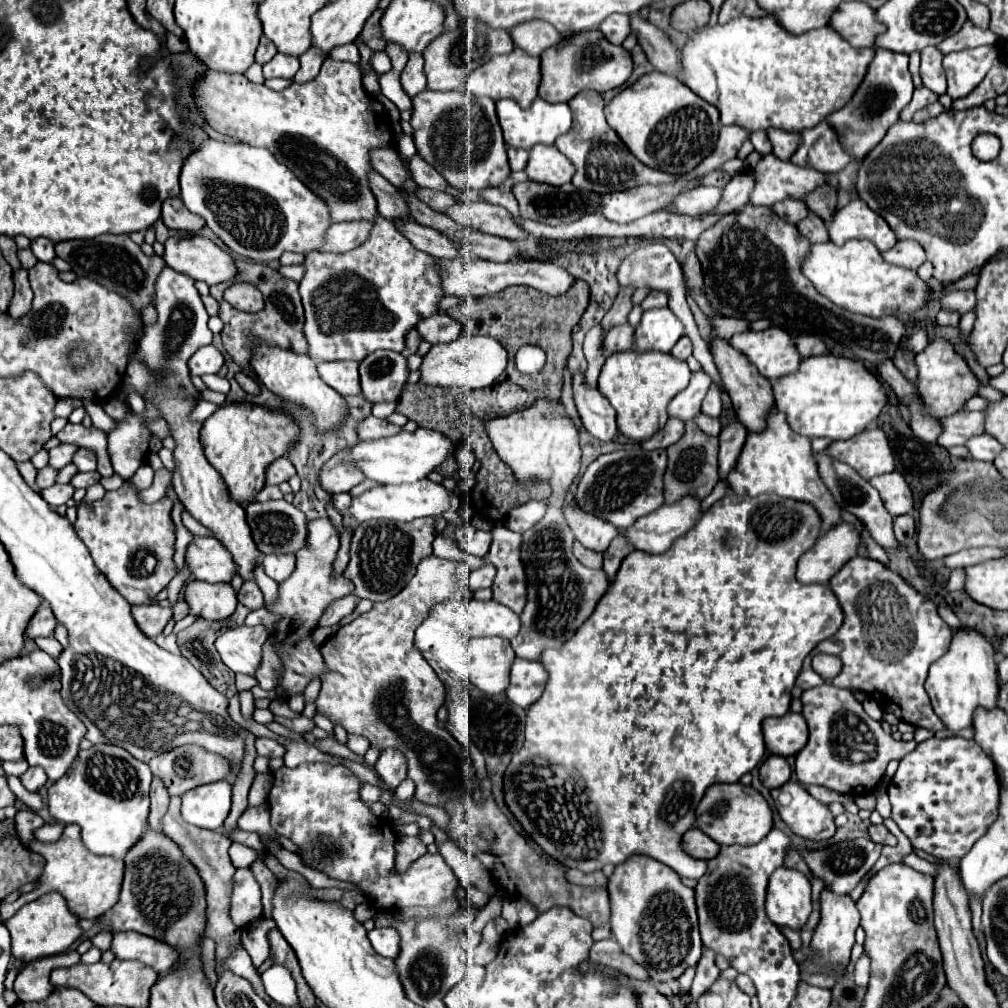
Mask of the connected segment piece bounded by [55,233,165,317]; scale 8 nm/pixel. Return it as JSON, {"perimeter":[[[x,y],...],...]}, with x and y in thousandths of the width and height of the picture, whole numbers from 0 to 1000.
{"perimeter":[[[98,233],[94,237],[70,237],[55,241],[55,251],[70,263],[70,269],[76,275],[86,275],[100,281],[106,287],[114,287],[118,293],[124,293],[132,301],[134,311],[140,314],[140,309],[154,299],[154,277],[164,265],[164,259],[158,253],[146,255],[128,233]]]}

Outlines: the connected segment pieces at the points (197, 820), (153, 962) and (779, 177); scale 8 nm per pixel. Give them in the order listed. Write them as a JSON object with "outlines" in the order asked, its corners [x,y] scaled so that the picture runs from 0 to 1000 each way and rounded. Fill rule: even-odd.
{"outlines":[[[[221,773],[193,781],[182,787],[180,795],[182,814],[201,822],[219,822],[229,803],[229,777]]],[[[134,924],[114,926],[110,943],[114,945],[114,951],[118,953],[140,953],[152,959],[160,967],[168,963],[172,955],[178,951],[176,941],[168,939],[162,934],[156,934],[152,930],[146,930]]],[[[759,154],[747,172],[751,174],[751,182],[743,199],[747,203],[761,205],[777,197],[797,197],[801,189],[807,189],[822,180],[820,174],[809,168],[791,166],[785,160],[771,158],[769,154]]]]}

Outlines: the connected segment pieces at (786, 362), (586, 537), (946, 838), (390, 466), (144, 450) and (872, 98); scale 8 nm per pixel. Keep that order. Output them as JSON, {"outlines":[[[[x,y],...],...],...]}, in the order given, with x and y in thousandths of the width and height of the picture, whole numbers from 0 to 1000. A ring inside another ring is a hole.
{"outlines":[[[[775,324],[739,328],[727,332],[723,340],[739,350],[753,370],[765,378],[789,370],[795,360],[795,352],[787,340],[787,334],[781,332],[781,328],[775,328]]],[[[568,497],[563,499],[561,513],[570,529],[570,535],[588,547],[600,547],[608,533],[614,529],[614,525],[606,523],[606,519],[598,519],[598,515],[590,515],[590,511],[574,507],[574,503],[570,503]]],[[[939,731],[939,733],[920,733],[908,741],[900,751],[894,753],[892,763],[882,779],[882,793],[886,799],[886,814],[902,830],[908,842],[916,842],[926,850],[951,854],[965,836],[979,826],[979,820],[989,813],[991,799],[991,775],[987,759],[975,747],[975,743],[965,733]]],[[[416,424],[410,430],[398,428],[398,430],[394,430],[390,434],[382,434],[382,436],[356,438],[352,443],[348,443],[346,453],[362,469],[362,473],[376,477],[380,481],[396,481],[396,479],[410,479],[410,477],[424,473],[439,457],[443,457],[449,449],[451,449],[451,439],[447,436],[441,436],[441,432],[436,428]]],[[[146,400],[144,412],[130,410],[126,416],[116,420],[116,426],[108,430],[108,451],[114,469],[118,469],[122,475],[128,475],[134,471],[134,467],[144,459],[144,453],[148,449],[148,432],[150,428],[142,422],[142,416],[156,416],[160,414],[156,404]]],[[[870,49],[868,59],[862,64],[862,70],[846,94],[846,98],[832,110],[820,116],[820,122],[834,134],[836,144],[840,150],[846,152],[848,158],[858,156],[880,132],[880,128],[892,118],[894,108],[904,100],[906,94],[906,80],[900,68],[902,57],[896,53]]]]}

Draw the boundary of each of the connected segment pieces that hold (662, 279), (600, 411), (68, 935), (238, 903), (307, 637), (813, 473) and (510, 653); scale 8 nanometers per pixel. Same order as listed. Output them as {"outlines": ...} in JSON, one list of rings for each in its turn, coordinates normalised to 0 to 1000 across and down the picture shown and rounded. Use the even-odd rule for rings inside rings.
{"outlines":[[[[642,241],[638,245],[630,247],[626,253],[622,253],[618,257],[618,263],[614,263],[614,267],[612,267],[612,279],[616,283],[630,283],[632,287],[634,285],[646,285],[646,287],[654,287],[654,289],[664,289],[664,305],[666,305],[666,309],[670,309],[670,314],[680,324],[680,332],[688,340],[688,354],[695,360],[695,364],[701,364],[701,370],[707,374],[709,382],[715,386],[715,390],[717,391],[717,404],[726,404],[726,400],[723,400],[723,392],[719,390],[717,381],[713,378],[713,370],[711,370],[711,364],[707,360],[707,354],[703,350],[703,344],[697,338],[697,334],[693,332],[693,326],[691,326],[689,316],[688,316],[688,311],[686,311],[686,307],[682,303],[680,283],[678,283],[678,271],[676,271],[676,263],[670,257],[670,253],[658,241]]],[[[570,368],[566,374],[568,398],[576,412],[580,426],[594,438],[606,438],[612,430],[610,406],[594,388],[594,384],[584,384],[580,380],[580,368]]],[[[47,886],[27,898],[23,898],[11,912],[5,914],[5,920],[11,926],[11,945],[19,953],[37,953],[41,949],[64,945],[78,930],[80,920],[76,918],[76,910],[66,902],[64,892],[59,886]]],[[[235,862],[231,870],[229,912],[235,920],[245,920],[261,910],[259,884],[247,862]]],[[[326,513],[313,515],[307,519],[307,533],[305,543],[295,547],[295,563],[291,570],[277,580],[277,594],[267,604],[281,614],[271,620],[269,628],[273,628],[273,644],[281,654],[279,664],[279,682],[285,686],[285,689],[299,688],[305,678],[311,672],[316,672],[322,668],[320,652],[314,644],[314,640],[309,634],[309,628],[314,624],[314,616],[322,602],[330,598],[332,594],[338,594],[342,590],[348,590],[350,578],[342,574],[340,570],[330,572],[330,557],[336,547],[336,527],[328,519]]],[[[771,406],[763,408],[761,424],[757,428],[741,432],[737,447],[733,451],[733,459],[729,459],[729,467],[725,467],[725,471],[721,471],[721,477],[723,477],[723,483],[731,491],[751,493],[755,489],[771,489],[781,495],[805,499],[816,515],[816,527],[820,527],[832,519],[834,505],[813,475],[809,451],[805,447],[805,436],[789,430],[783,424],[779,412]]],[[[495,632],[467,634],[463,648],[467,678],[475,686],[495,689],[505,682],[505,664],[511,656],[511,646],[507,644],[505,636]]]]}

